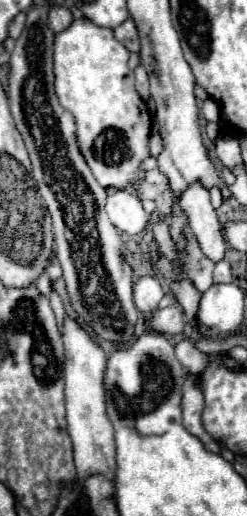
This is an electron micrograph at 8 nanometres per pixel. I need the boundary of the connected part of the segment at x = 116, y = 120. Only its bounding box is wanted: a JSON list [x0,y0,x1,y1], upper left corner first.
[54,20,160,200]

